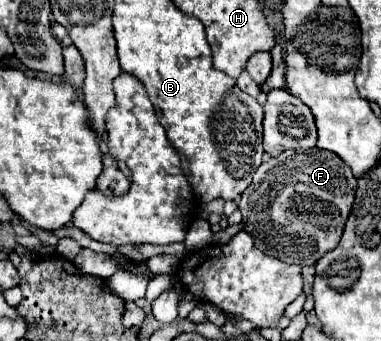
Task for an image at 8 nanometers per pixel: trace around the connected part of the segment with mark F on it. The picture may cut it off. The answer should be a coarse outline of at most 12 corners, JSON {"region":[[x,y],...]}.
{"region":[[289,148],[241,194],[243,228],[287,264],[333,250],[357,178]]}

